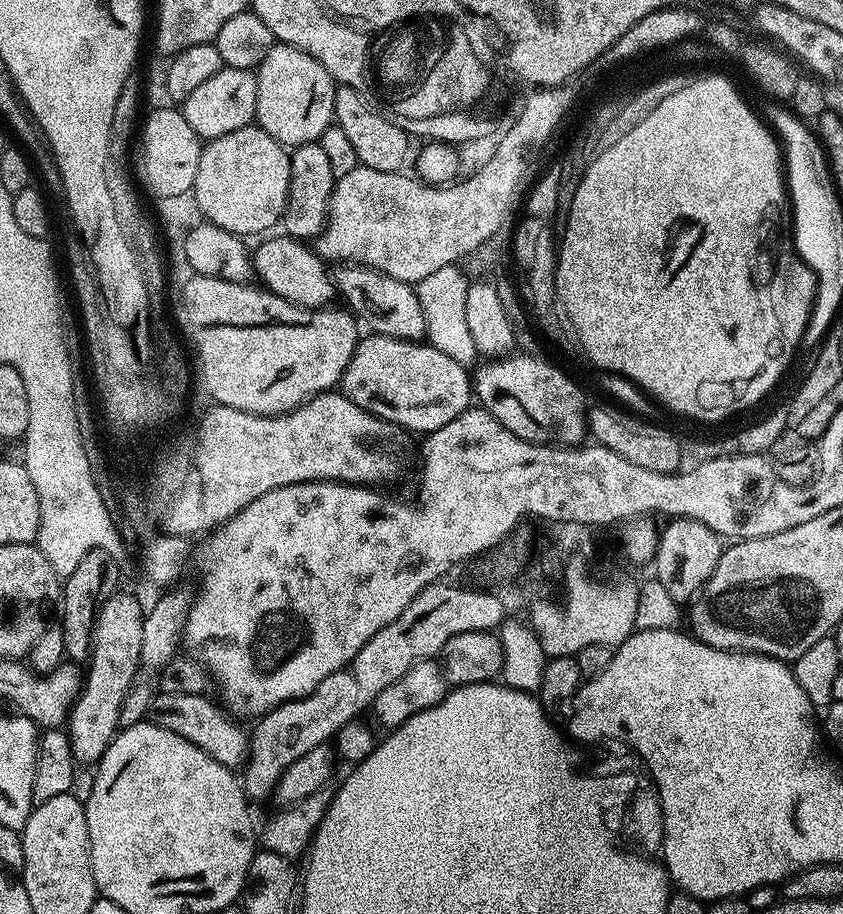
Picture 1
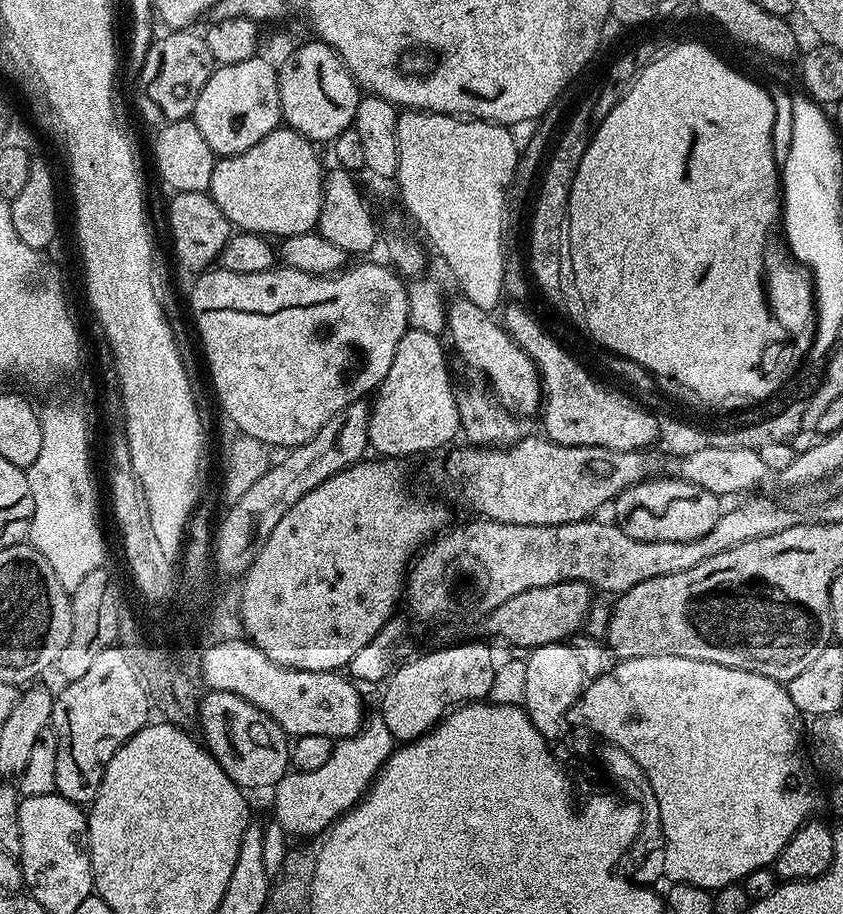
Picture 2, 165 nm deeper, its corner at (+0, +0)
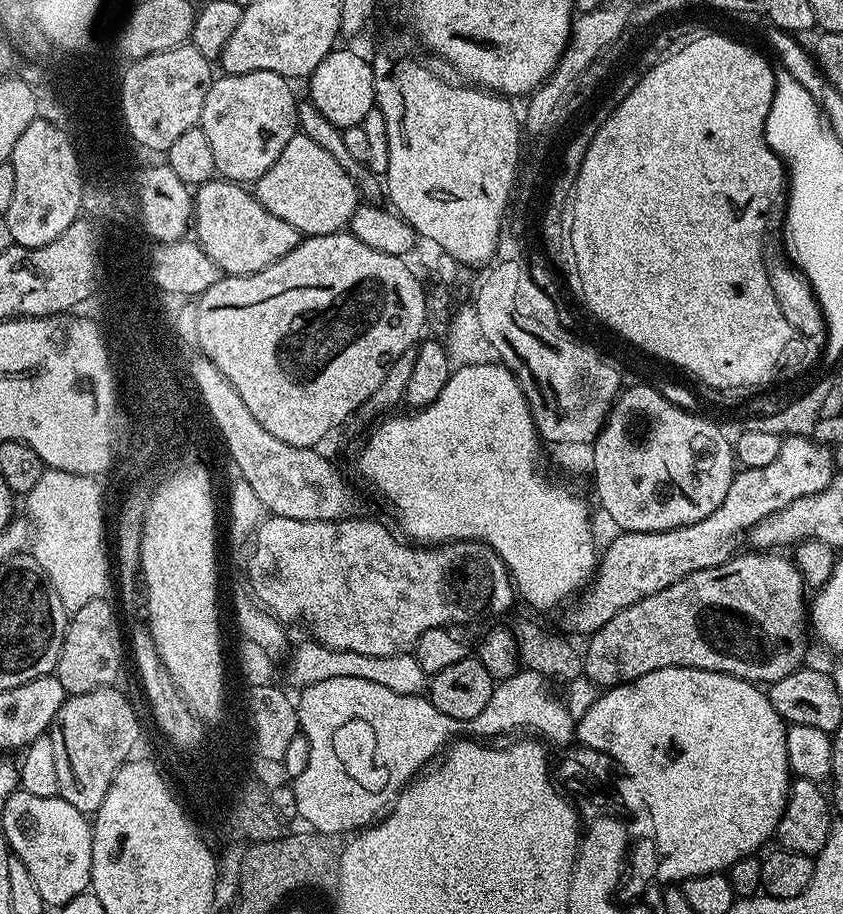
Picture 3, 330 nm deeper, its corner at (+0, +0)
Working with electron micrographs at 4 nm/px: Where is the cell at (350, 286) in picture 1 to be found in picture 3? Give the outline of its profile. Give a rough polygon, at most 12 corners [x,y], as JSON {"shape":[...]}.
{"shape":[[240,182],[194,192],[194,239],[249,276],[297,248],[297,228]]}

